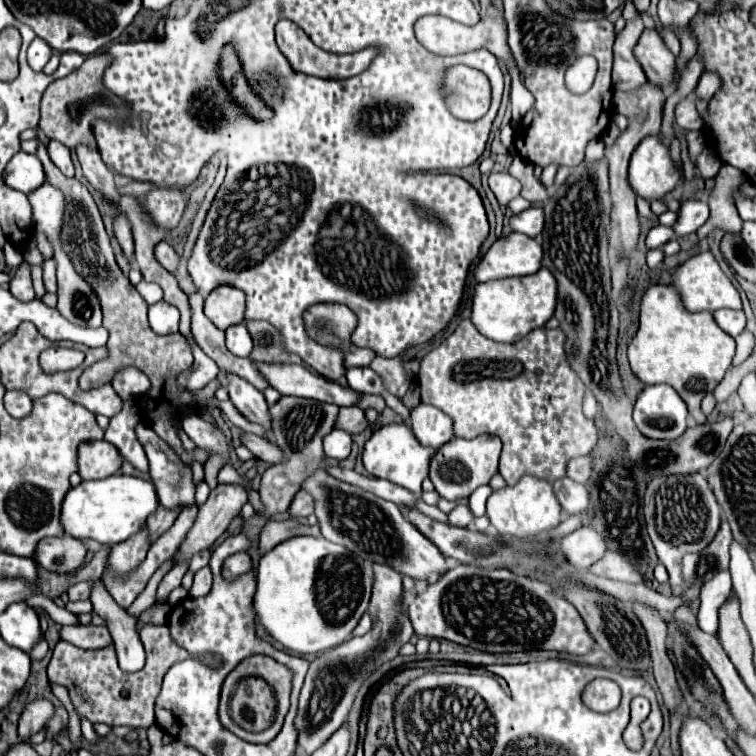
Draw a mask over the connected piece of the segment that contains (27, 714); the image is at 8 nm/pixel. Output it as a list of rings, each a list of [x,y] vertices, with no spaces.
[[[36,698],[30,704],[26,704],[20,720],[18,720],[18,734],[22,738],[30,738],[34,732],[44,728],[44,724],[52,718],[54,704],[46,698]]]

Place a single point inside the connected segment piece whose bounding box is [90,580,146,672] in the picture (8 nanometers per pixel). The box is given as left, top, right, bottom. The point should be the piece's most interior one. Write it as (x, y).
(122, 626)

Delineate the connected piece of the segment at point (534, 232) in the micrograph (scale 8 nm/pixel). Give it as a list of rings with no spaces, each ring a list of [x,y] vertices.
[[[530,206],[520,214],[514,214],[510,218],[510,228],[514,232],[526,234],[530,238],[536,238],[542,232],[542,224],[544,224],[544,216],[542,216],[542,208],[540,206]]]

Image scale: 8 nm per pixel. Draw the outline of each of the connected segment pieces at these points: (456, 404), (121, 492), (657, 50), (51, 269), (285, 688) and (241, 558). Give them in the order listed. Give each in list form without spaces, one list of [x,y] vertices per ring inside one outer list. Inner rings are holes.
[[[462,320],[458,324],[458,328],[434,350],[430,350],[422,362],[420,362],[420,370],[418,370],[418,386],[420,386],[420,400],[422,404],[432,404],[436,408],[440,408],[442,412],[446,412],[452,422],[454,422],[454,434],[460,436],[460,438],[476,438],[478,434],[492,434],[492,436],[498,436],[504,444],[504,450],[502,450],[502,460],[500,460],[500,474],[502,478],[506,480],[508,486],[514,486],[522,476],[530,474],[534,478],[540,478],[540,480],[546,480],[546,482],[554,482],[554,480],[560,480],[566,476],[566,464],[568,460],[572,458],[578,458],[578,456],[586,456],[594,446],[596,446],[596,428],[594,428],[594,422],[588,420],[582,412],[582,396],[584,396],[584,384],[582,380],[578,380],[576,372],[570,368],[568,364],[568,358],[566,358],[566,352],[564,352],[564,332],[560,328],[554,328],[554,330],[548,330],[548,328],[536,328],[532,330],[530,334],[526,334],[522,340],[514,342],[514,344],[500,344],[500,342],[494,342],[494,340],[488,340],[486,336],[482,336],[474,324],[470,324],[470,320]]]
[[[114,474],[104,480],[80,482],[78,486],[70,488],[62,502],[60,522],[64,532],[78,540],[118,544],[128,540],[132,534],[136,534],[156,506],[158,506],[158,496],[148,480],[126,474]]]
[[[644,28],[638,44],[634,46],[634,58],[640,62],[646,78],[652,84],[668,88],[676,78],[676,56],[662,44],[656,28]]]
[[[54,258],[44,262],[44,284],[48,292],[56,292],[56,260]]]
[[[258,654],[258,656],[250,656],[250,658],[246,658],[246,660],[242,660],[242,662],[240,662],[240,664],[226,676],[224,686],[222,686],[222,698],[220,698],[220,722],[224,724],[224,728],[228,728],[230,732],[238,734],[242,740],[248,740],[248,742],[270,742],[270,740],[280,732],[282,722],[284,722],[284,716],[286,716],[286,712],[288,712],[288,706],[290,706],[288,698],[290,698],[290,688],[292,688],[292,676],[294,676],[294,672],[292,672],[288,666],[276,662],[276,660],[270,658],[270,656],[262,656],[262,654]],[[244,676],[260,676],[260,678],[264,678],[264,680],[270,684],[270,688],[274,690],[274,696],[276,696],[276,702],[278,702],[278,706],[276,706],[276,718],[274,718],[272,726],[270,726],[268,730],[264,730],[264,732],[246,732],[246,730],[242,730],[238,724],[234,724],[234,720],[232,720],[230,714],[228,714],[228,700],[230,700],[230,696],[232,696],[230,692],[236,690],[236,684],[238,684],[240,678],[244,678]]]
[[[240,552],[240,554],[226,558],[226,562],[222,566],[222,576],[224,576],[224,580],[234,580],[236,576],[248,574],[250,570],[252,570],[252,558],[246,552]]]

